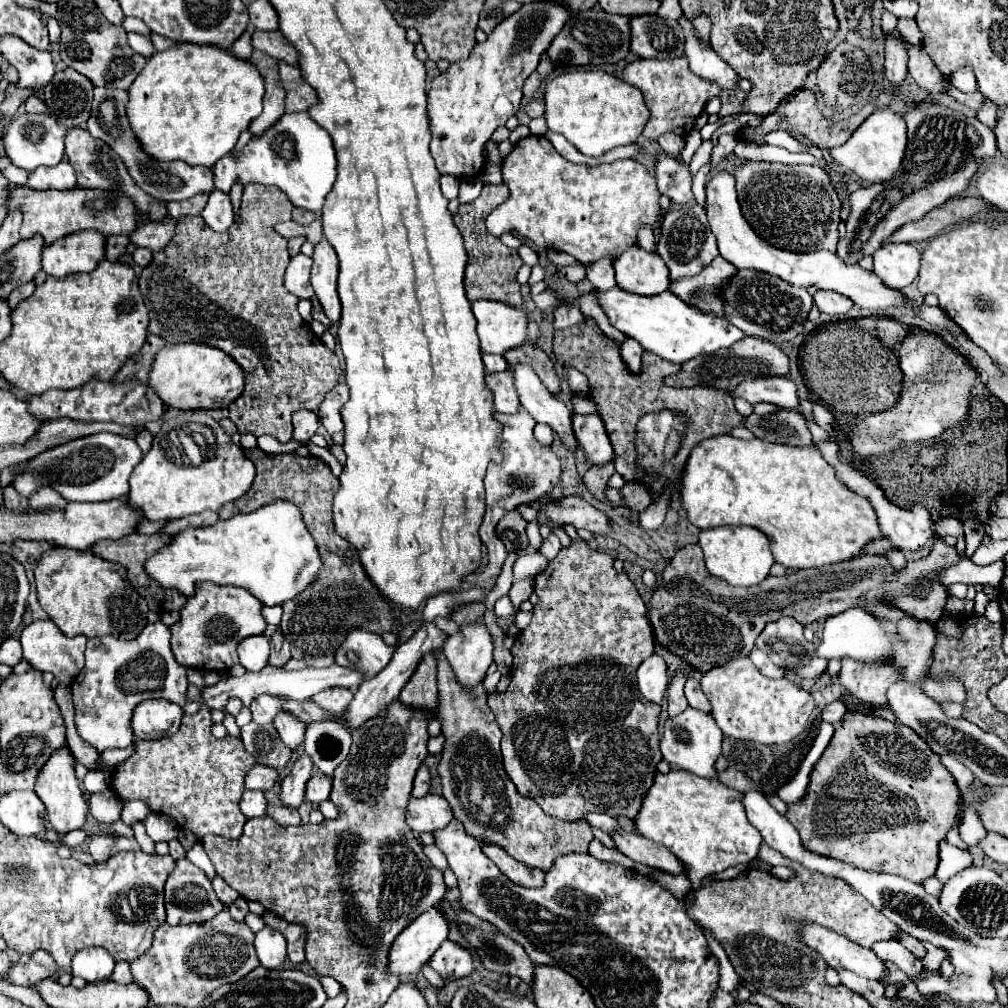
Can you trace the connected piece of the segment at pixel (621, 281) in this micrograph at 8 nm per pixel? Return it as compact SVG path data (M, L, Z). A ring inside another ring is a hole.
M629 247L615 261L615 279L623 291L637 295L659 295L669 289L669 269L659 255L647 253L641 247Z

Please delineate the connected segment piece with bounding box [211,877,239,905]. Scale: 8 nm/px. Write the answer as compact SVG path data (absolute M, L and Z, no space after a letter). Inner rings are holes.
M215 877L215 879L211 881L211 887L213 887L215 895L221 899L223 905L231 905L231 903L239 897L239 893L237 893L235 889L231 889L231 887L229 887L225 881L221 881L219 877Z

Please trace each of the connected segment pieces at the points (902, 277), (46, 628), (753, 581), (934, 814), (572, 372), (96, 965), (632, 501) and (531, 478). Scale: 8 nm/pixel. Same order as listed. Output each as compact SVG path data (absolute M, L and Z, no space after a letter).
M887 243L873 253L875 269L873 273L889 285L889 289L901 291L913 283L919 275L921 253L907 243Z
M51 619L45 621L33 621L31 625L27 625L21 631L21 645L23 645L23 659L37 671L49 671L55 675L55 679L59 683L71 683L73 677L79 675L85 657L85 643L87 639L83 635L77 637L67 637L63 635L61 629L57 629L57 625Z
M741 525L741 527L705 529L699 533L699 547L705 553L707 569L715 577L725 579L729 585L741 585L741 587L757 585L769 575L769 569L775 563L769 549L769 539L755 527Z
M849 709L847 715L841 721L837 721L833 727L835 727L835 735L833 735L827 751L823 753L821 761L813 769L809 791L807 791L805 799L801 803L797 803L797 805L789 805L787 817L795 825L795 829L799 831L803 845L809 851L815 851L819 855L829 855L829 857L839 859L839 861L849 861L849 863L853 863L853 865L857 865L861 869L875 869L875 871L895 873L895 875L901 875L901 877L913 881L913 883L923 883L927 877L933 877L935 869L937 869L937 863L939 863L939 841L945 837L945 833L951 829L951 825L961 815L961 793L959 793L959 789L955 785L955 779L941 765L939 757L929 749L929 745L911 727L905 727L903 723L891 723L891 721L881 719L881 717Z
M565 367L565 371L567 371L567 377L569 377L569 385L571 385L571 389L573 389L575 393L591 395L589 381L587 381L587 377L585 377L581 371L577 371L577 369L573 369L573 367Z
M87 947L81 949L75 957L73 957L73 965L71 965L71 973L75 977L85 979L87 983L93 983L97 979L109 977L113 973L115 961L113 957L101 949L101 947Z
M637 481L627 483L621 491L623 491L623 499L627 507L631 507L637 513L647 509L647 505L651 503L651 491L643 483L637 483Z
M519 407L519 411L515 415L495 413L495 419L503 425L503 431L501 431L501 437L499 437L499 445L501 445L501 451L503 451L503 461L501 463L491 463L487 467L487 475L485 475L487 511L485 511L485 519L479 527L479 537L485 543L487 555L489 555L489 563L479 573L479 579L481 579L481 583L489 585L491 589L497 587L497 577L499 577L501 567L503 567L505 557L507 557L507 551L505 551L503 543L495 539L497 535L495 535L493 525L497 525L501 515L515 509L517 505L539 501L543 495L547 495L559 483L559 477L561 477L559 457L553 453L551 447L547 447L547 445L543 445L535 439L533 427L535 427L537 421L525 411L525 407Z

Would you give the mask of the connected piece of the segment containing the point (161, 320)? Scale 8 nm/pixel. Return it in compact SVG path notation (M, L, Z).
M247 185L245 191L243 191L243 201L241 201L241 221L239 223L233 223L225 233L215 233L211 231L205 221L201 217L185 217L185 219L179 219L177 221L177 227L175 227L175 235L173 239L169 241L169 245L157 253L153 253L153 263L149 263L149 267L143 269L141 277L139 277L139 289L141 289L141 295L145 299L145 305L149 309L149 317L151 317L151 323L149 323L149 333L153 335L159 335L163 337L167 343L171 345L177 345L177 343L201 343L201 345L209 345L209 347L217 347L225 353L229 353L237 363L239 367L243 369L245 373L245 389L243 389L243 395L239 395L231 405L229 405L229 419L237 425L239 433L253 433L255 437L261 437L261 435L271 435L275 437L277 441L281 443L287 443L291 441L291 433L293 433L293 425L291 425L291 415L299 409L317 409L323 401L323 397L339 383L339 359L333 351L329 351L321 339L317 339L311 331L311 327L301 319L301 315L297 313L297 297L293 293L287 291L287 287L283 285L283 275L285 275L285 269L289 265L289 253L287 253L287 241L277 235L273 231L273 225L279 223L279 221L289 221L291 219L291 211L293 211L293 203L277 189L277 187L265 187L265 185Z

